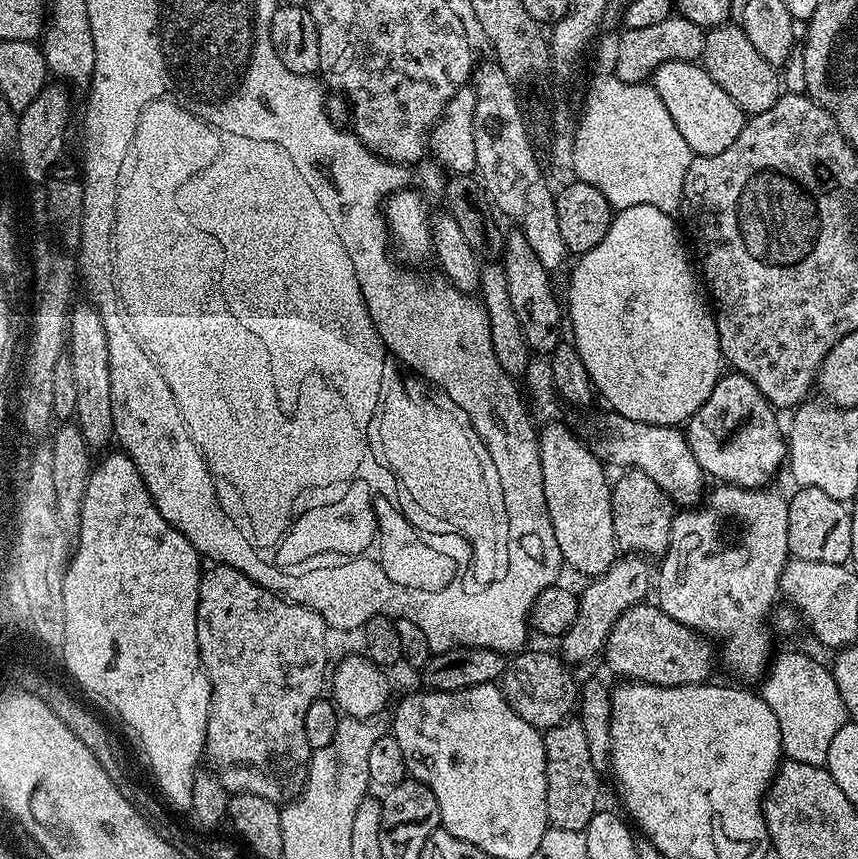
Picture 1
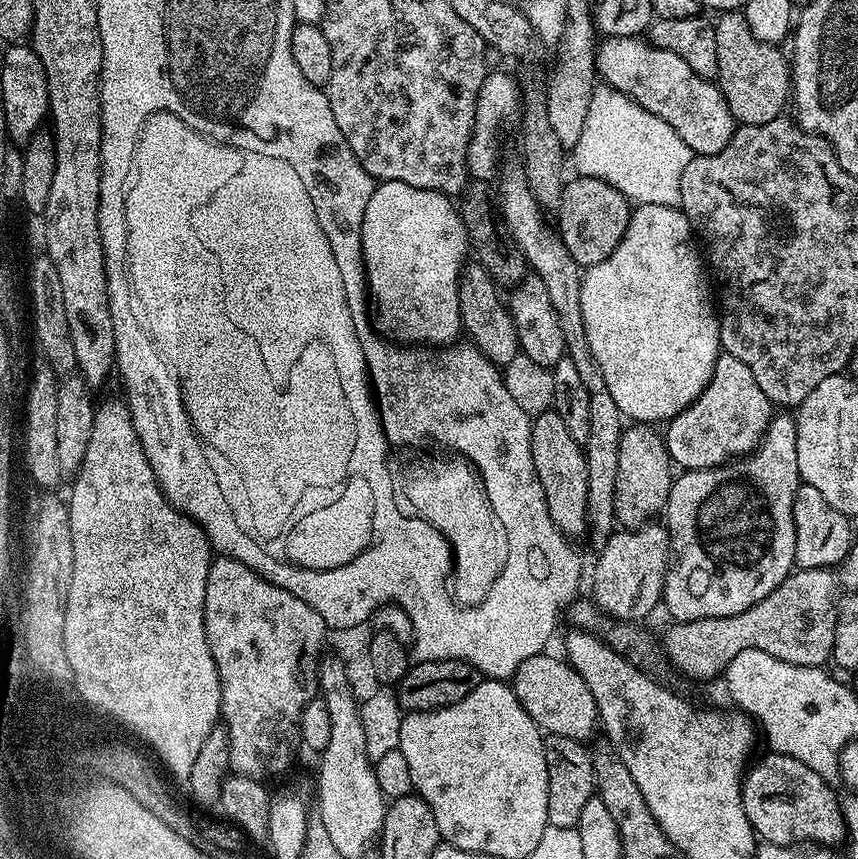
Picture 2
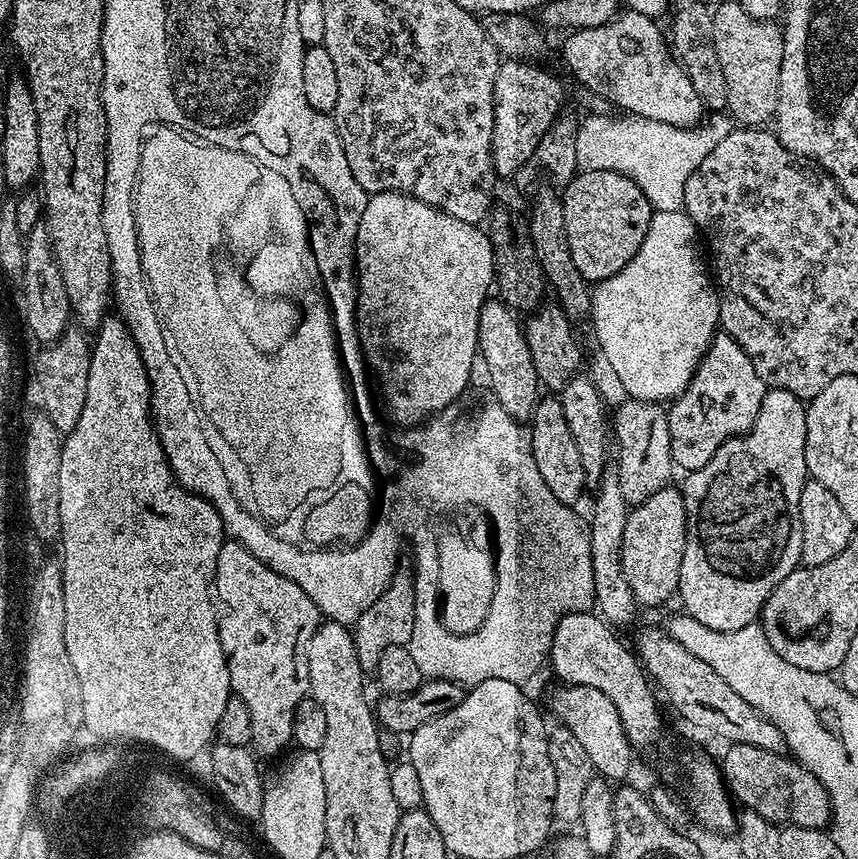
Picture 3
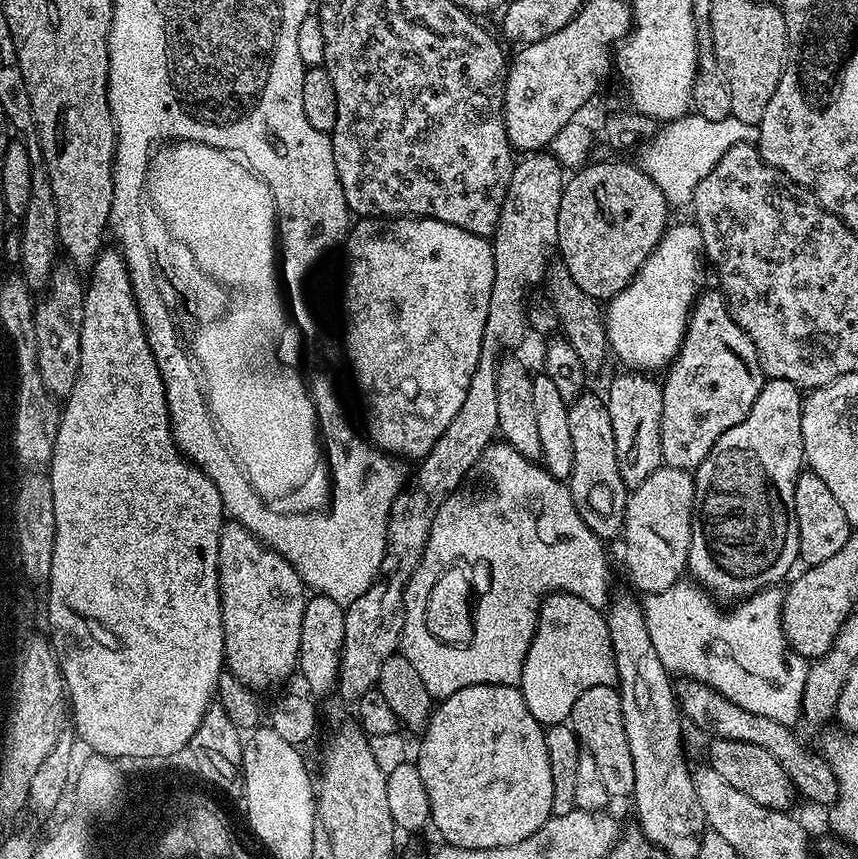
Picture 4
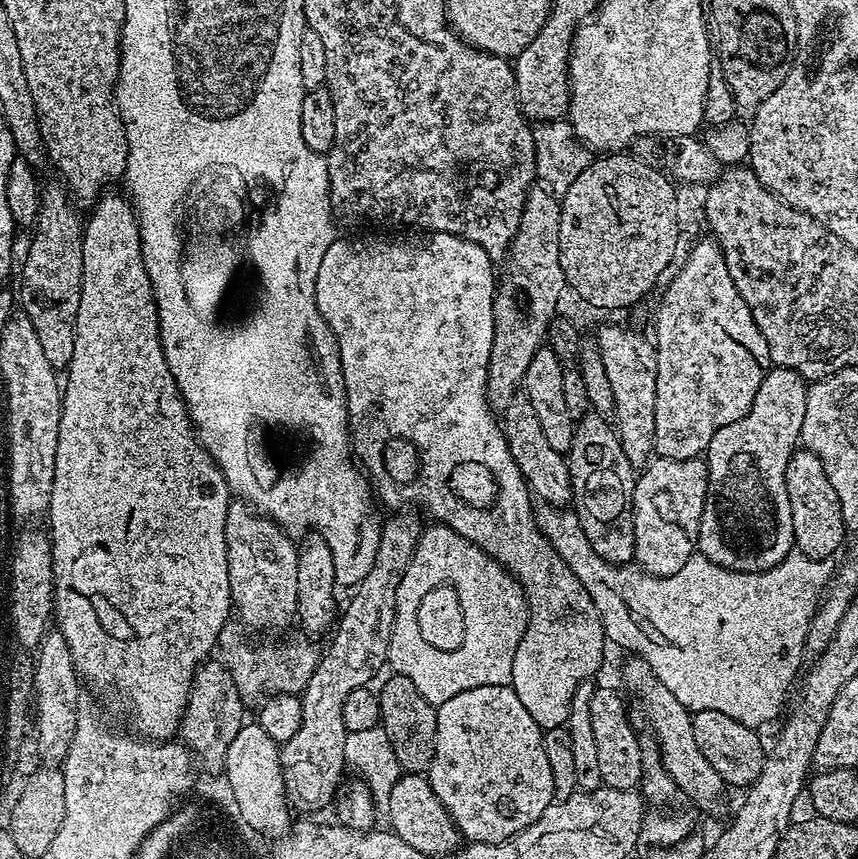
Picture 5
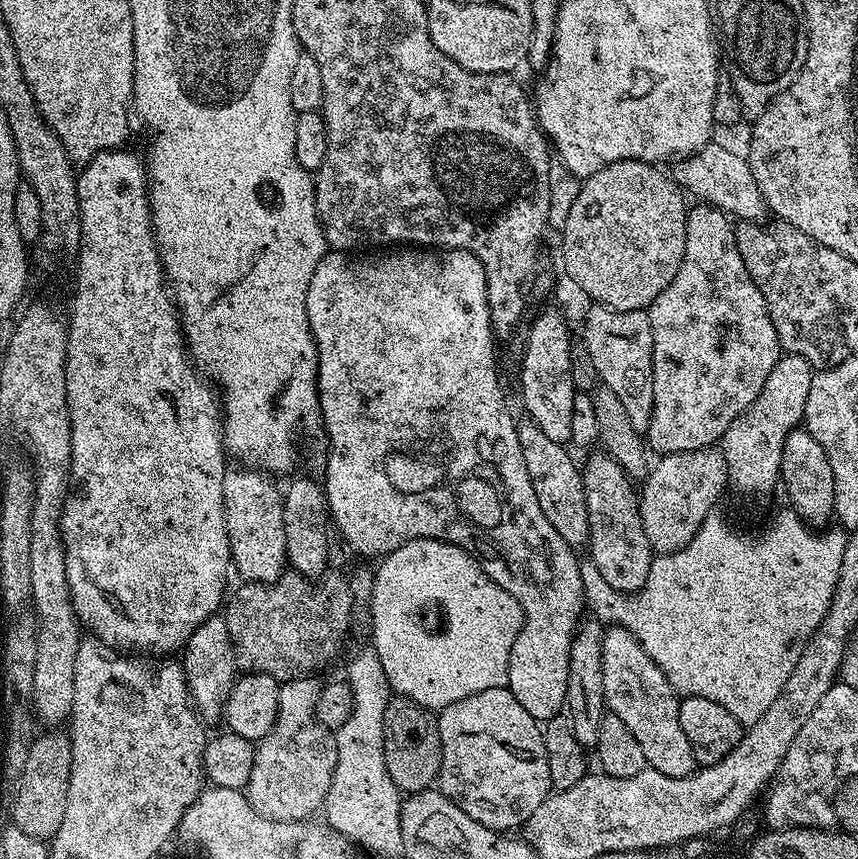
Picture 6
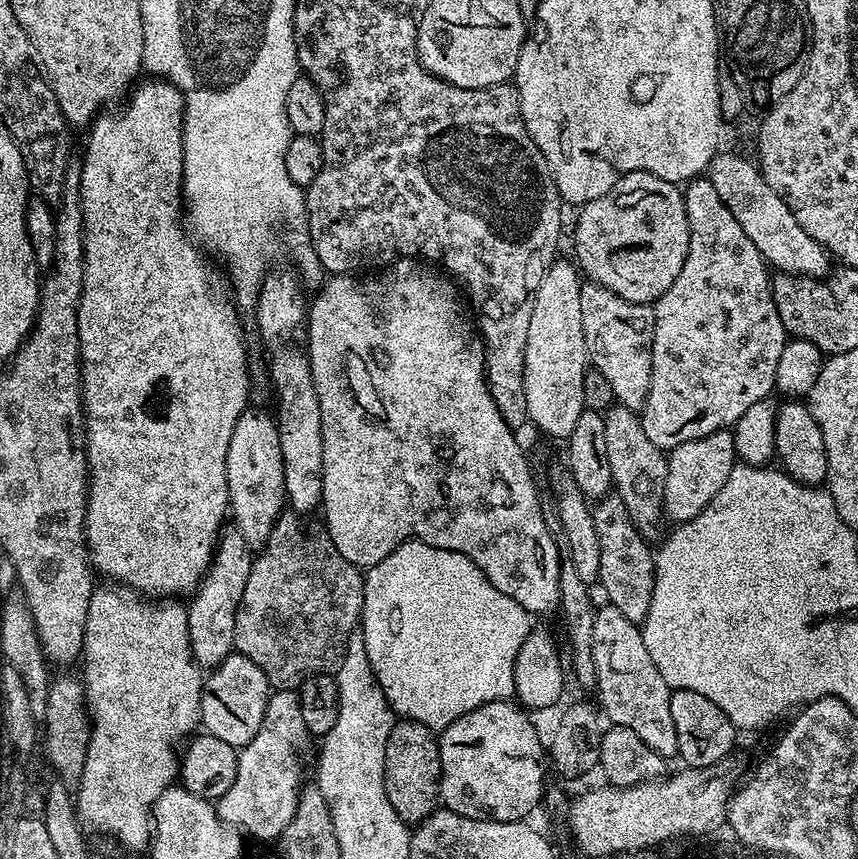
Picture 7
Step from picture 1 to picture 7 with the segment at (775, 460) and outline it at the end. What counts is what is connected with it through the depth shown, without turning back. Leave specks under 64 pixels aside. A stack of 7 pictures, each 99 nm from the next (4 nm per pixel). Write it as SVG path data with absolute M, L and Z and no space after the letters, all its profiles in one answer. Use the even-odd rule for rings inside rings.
M697 178L687 181L683 189L684 205L686 206L686 218L690 230L690 242L686 262L682 262L682 270L678 270L678 278L670 282L670 290L666 290L654 301L652 313L654 314L654 326L652 327L652 373L650 374L650 394L646 394L646 402L639 413L642 422L642 430L654 442L654 446L665 450L671 450L682 446L682 442L694 442L694 438L706 438L706 434L714 434L723 428L731 429L750 410L750 406L765 403L768 395L773 395L778 374L778 358L782 358L782 350L786 343L786 333L782 326L782 318L778 318L778 306L774 306L772 297L772 285L770 283L770 268L764 259L764 255L746 238L742 226L738 226L734 214L726 210L726 202L718 198L718 190L707 178Z

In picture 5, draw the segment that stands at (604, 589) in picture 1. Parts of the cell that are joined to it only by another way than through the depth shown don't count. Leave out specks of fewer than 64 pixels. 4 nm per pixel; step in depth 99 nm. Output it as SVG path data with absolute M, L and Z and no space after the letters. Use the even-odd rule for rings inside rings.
M656 458L637 475L632 491L632 521L634 522L635 563L655 576L678 574L692 556L697 555L700 542L702 510L708 493L708 465L703 459L666 460Z

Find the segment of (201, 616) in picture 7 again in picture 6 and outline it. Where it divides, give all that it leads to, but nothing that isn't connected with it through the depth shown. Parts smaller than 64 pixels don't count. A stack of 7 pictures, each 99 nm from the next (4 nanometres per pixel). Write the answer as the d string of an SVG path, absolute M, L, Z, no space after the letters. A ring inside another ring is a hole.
M223 615L211 616L209 620L202 622L202 626L198 626L198 630L194 630L194 634L190 634L182 649L183 656L182 667L184 682L188 685L188 699L196 709L196 715L205 725L212 726L215 720L219 721L223 717L230 690L238 679L236 647L232 644Z

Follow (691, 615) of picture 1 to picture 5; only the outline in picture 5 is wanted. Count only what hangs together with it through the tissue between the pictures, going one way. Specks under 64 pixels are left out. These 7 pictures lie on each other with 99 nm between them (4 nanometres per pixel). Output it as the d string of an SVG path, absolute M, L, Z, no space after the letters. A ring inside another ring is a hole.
M775 366L769 368L762 378L762 386L758 386L758 394L754 394L754 402L748 413L742 418L738 418L738 422L730 422L730 426L722 426L722 430L718 430L718 434L714 434L714 438L710 438L710 446L706 453L708 493L706 494L706 506L702 510L698 545L699 555L706 557L710 562L739 572L761 572L778 566L788 557L788 553L793 551L794 522L790 522L790 498L786 494L786 462L790 462L792 453L797 451L798 445L801 443L800 431L802 430L802 418L806 418L806 398L809 387L809 381L804 380L802 374L798 374L794 370Z

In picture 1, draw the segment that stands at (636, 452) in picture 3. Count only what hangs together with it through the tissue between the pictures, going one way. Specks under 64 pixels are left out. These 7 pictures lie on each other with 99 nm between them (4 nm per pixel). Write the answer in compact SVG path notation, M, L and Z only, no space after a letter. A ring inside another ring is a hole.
M631 467L619 475L612 484L612 517L617 545L628 554L639 554L645 558L663 557L672 529L672 500L662 490L662 486L658 486L654 478L646 478L642 470Z

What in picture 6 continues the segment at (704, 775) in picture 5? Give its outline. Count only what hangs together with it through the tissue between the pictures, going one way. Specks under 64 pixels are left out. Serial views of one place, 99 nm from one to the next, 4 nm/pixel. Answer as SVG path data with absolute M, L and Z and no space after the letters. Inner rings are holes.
M612 626L605 631L602 642L602 686L607 711L626 722L630 734L634 734L642 750L647 767L671 776L689 776L697 771L694 750L690 750L690 738L686 738L682 722L678 722L678 693L670 686L666 674L658 670L650 654L642 650L636 637L625 628Z

